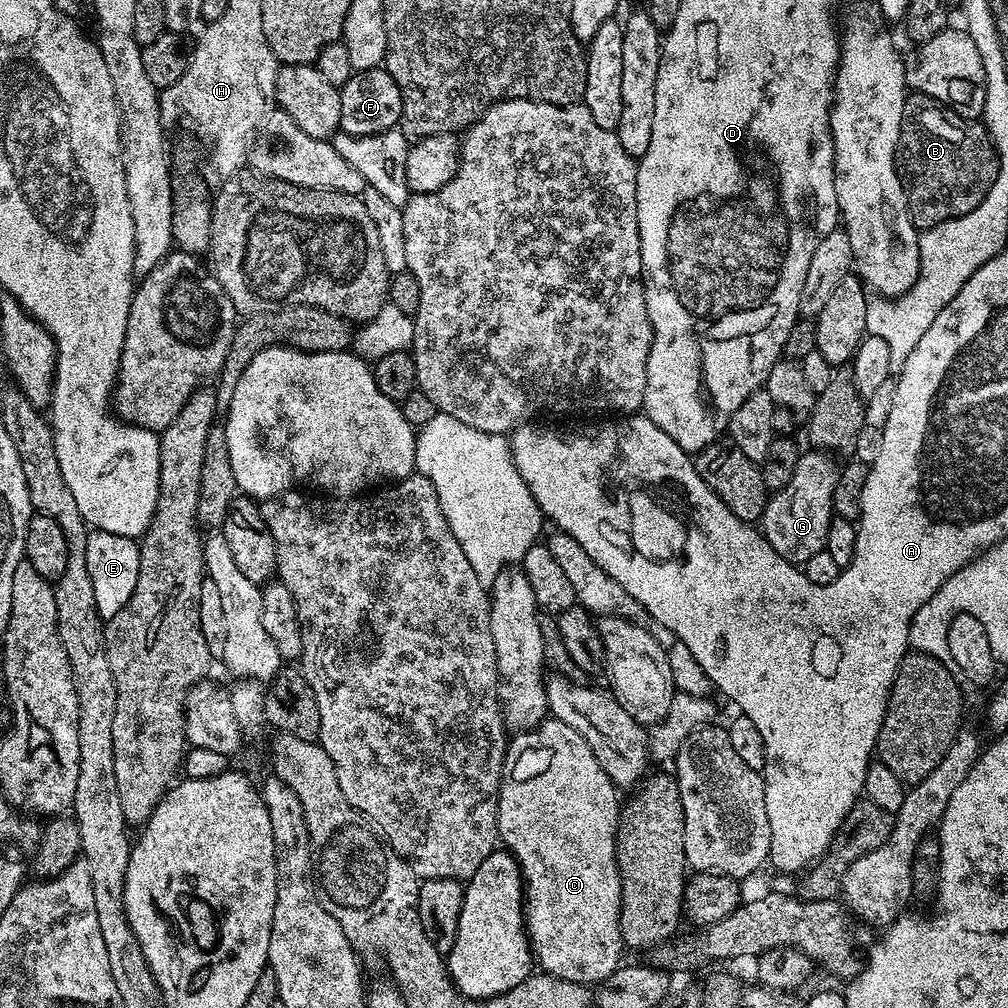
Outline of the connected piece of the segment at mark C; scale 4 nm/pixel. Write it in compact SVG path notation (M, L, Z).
M546 718L536 727L520 730L509 739L508 750L504 754L504 769L500 779L500 801L498 802L498 830L496 835L499 843L518 862L520 875L524 878L524 923L528 929L528 942L532 945L532 954L537 965L540 964L545 973L556 976L559 980L574 982L585 986L595 986L601 980L610 978L614 970L621 967L620 952L622 953L622 941L620 939L620 899L622 898L622 886L620 885L620 871L616 865L616 831L620 825L621 797L616 797L617 785L598 766L598 758L594 758L594 750L574 730L574 726L566 726L566 722L555 718Z

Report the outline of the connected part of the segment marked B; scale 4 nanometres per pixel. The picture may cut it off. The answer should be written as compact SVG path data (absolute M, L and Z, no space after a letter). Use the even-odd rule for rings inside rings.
M912 94L905 99L904 117L896 143L896 172L900 175L908 199L908 212L912 215L912 224L917 230L933 228L955 216L970 214L970 210L974 210L974 206L978 206L978 202L986 198L996 177L996 145L988 136L983 123L947 120L944 115L945 109L930 106L926 96Z

